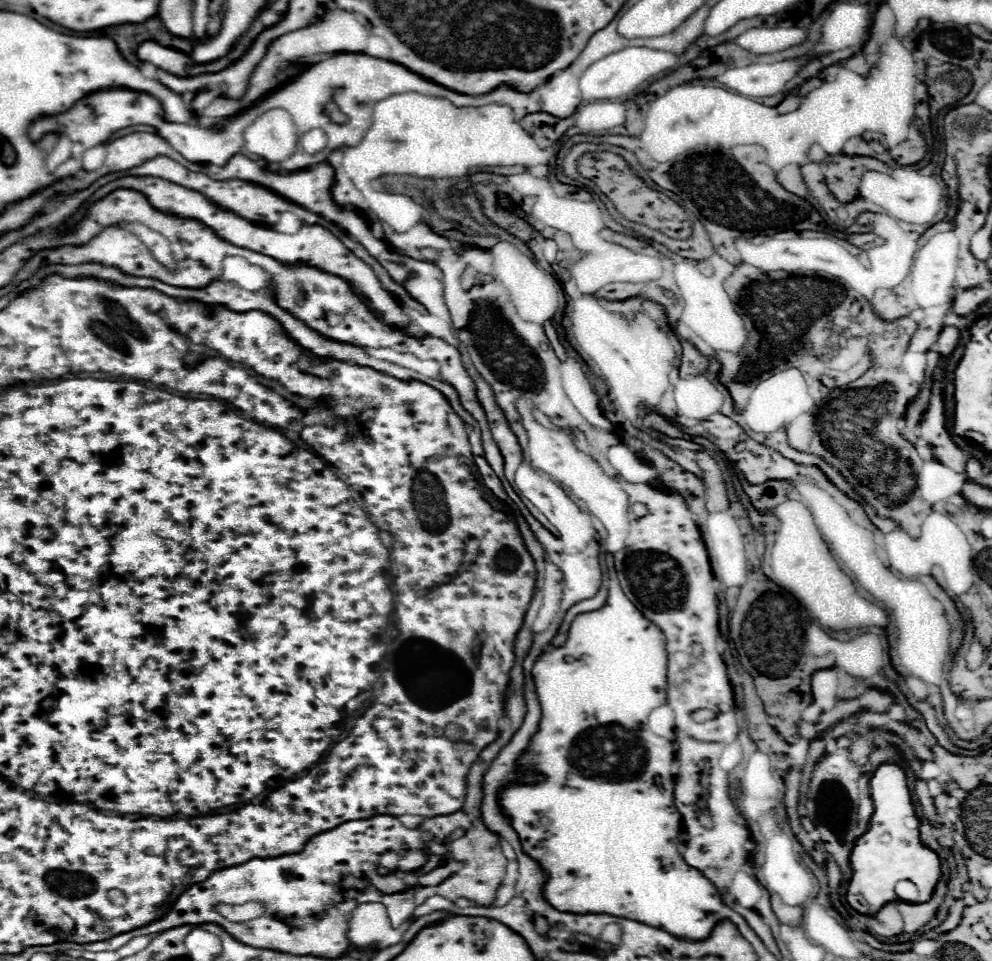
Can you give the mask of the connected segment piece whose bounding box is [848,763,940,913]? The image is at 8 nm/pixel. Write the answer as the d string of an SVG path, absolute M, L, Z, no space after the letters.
M896 763L878 765L870 779L870 795L874 801L874 815L864 835L858 837L852 851L854 877L848 887L852 905L868 905L868 913L876 913L884 903L896 901L894 885L900 879L910 879L920 891L920 903L928 901L940 877L940 859L920 839L918 817L914 813L912 797L906 785L906 773Z

